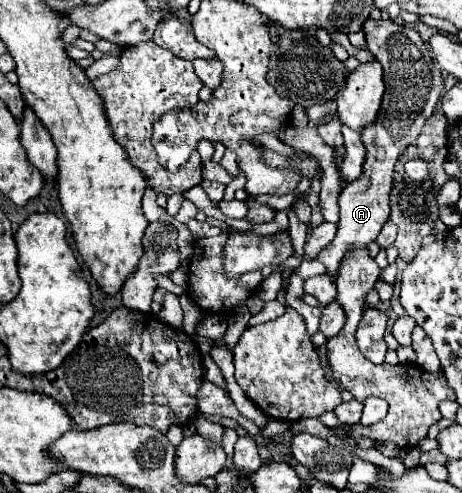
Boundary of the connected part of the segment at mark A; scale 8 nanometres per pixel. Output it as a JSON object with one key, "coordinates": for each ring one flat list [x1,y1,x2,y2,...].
{"coordinates":[[367,19,365,21,367,49,383,65,385,71,385,97,381,111,373,127,367,127,361,137,367,149,367,159,363,165,363,175,357,181,351,181,343,187,339,195,339,229,335,239,315,257,327,267,331,279,337,277,337,271,353,247,367,247,373,243,389,219,389,191,393,179,393,167,403,153,403,149,419,135,423,123,431,117,441,91,443,77,435,67,433,57,419,37,419,33,407,25,393,23,391,19]]}

